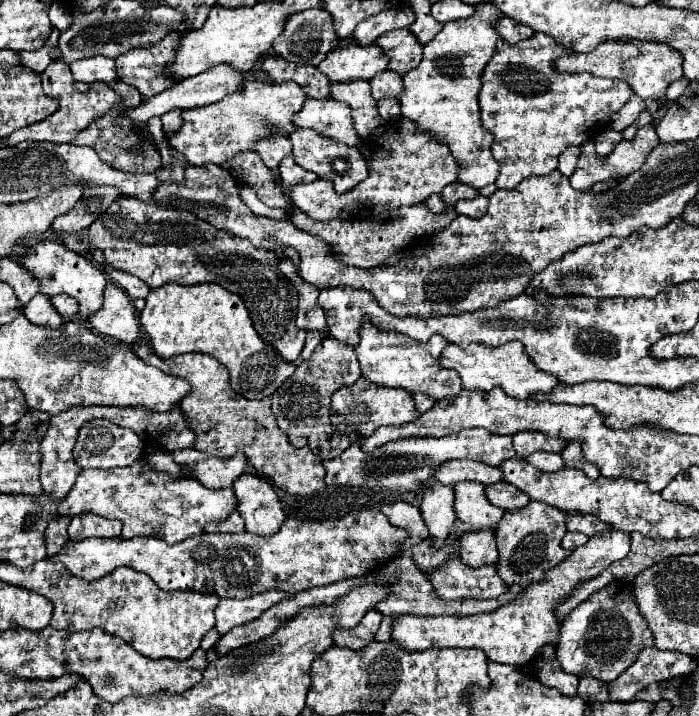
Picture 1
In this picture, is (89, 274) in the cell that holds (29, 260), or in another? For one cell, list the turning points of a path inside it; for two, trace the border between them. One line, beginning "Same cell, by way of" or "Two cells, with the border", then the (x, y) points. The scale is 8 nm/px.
Same cell, by way of (59, 267)

